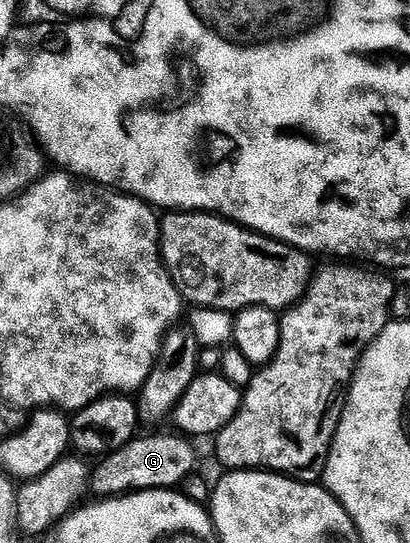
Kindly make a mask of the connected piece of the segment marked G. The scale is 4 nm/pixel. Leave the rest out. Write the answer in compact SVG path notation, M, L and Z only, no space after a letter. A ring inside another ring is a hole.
M139 434L128 445L110 452L92 473L92 491L98 497L125 495L131 491L165 491L185 484L195 474L198 455L189 438L181 434ZM190 442L190 443L189 443ZM178 483L178 484L177 484Z

